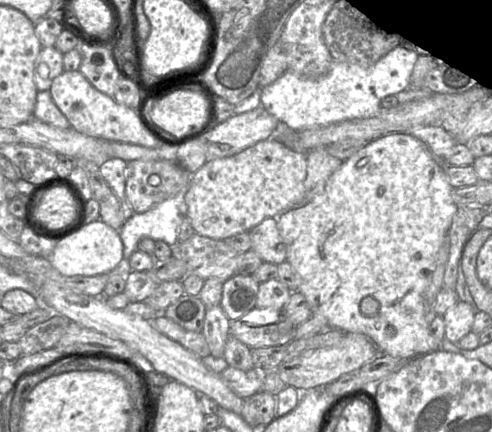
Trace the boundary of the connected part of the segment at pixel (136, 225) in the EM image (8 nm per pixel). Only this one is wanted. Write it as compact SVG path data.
M188 185L176 195L143 213L133 213L119 230L123 243L123 258L129 259L142 238L161 240L173 246L177 243L178 228L184 214L184 198Z

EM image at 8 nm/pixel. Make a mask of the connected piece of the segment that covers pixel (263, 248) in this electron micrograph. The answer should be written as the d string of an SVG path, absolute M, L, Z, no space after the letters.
M268 217L250 230L252 250L263 262L276 265L286 261L286 245L278 228L278 218Z

